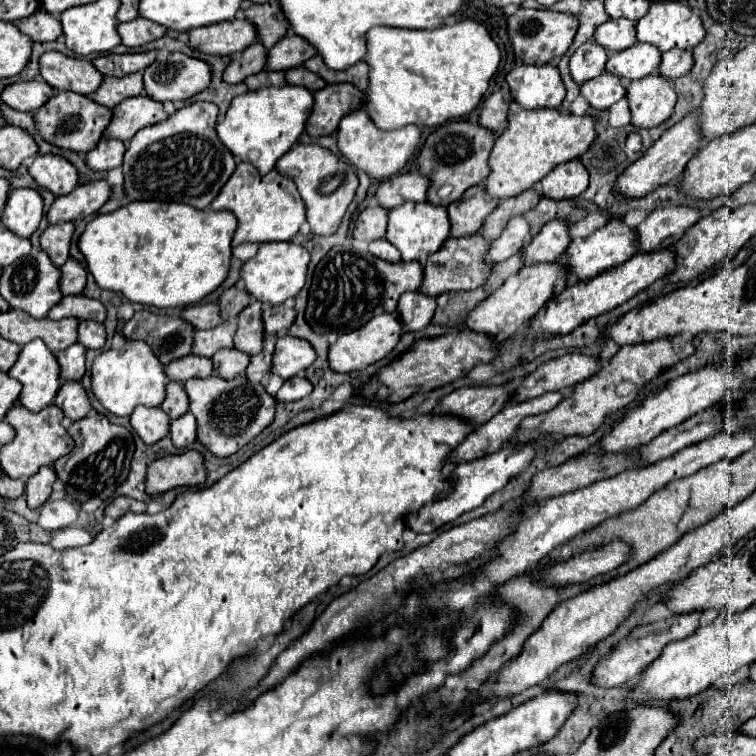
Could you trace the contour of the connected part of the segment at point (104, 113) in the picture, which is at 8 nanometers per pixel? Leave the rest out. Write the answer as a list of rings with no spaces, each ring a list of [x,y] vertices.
[[[58,92],[34,114],[34,118],[46,142],[74,152],[90,152],[90,148],[98,144],[106,126],[110,124],[112,110],[108,106],[94,102],[90,96],[76,94],[76,92]]]

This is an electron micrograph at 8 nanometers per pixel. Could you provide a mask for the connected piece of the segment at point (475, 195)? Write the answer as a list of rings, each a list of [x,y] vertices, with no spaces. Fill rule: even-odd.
[[[484,184],[474,186],[462,194],[460,200],[448,206],[448,216],[452,222],[452,236],[460,238],[478,232],[484,218],[498,206],[500,200],[488,196]]]

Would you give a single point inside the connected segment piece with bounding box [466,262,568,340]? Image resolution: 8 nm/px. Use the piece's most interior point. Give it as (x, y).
(523, 295)

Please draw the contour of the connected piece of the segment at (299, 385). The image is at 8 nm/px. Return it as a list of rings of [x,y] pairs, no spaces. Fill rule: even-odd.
[[[290,378],[284,382],[284,386],[278,390],[276,394],[276,400],[282,400],[282,402],[294,402],[294,400],[302,400],[306,398],[308,394],[312,392],[312,384],[308,378]]]

